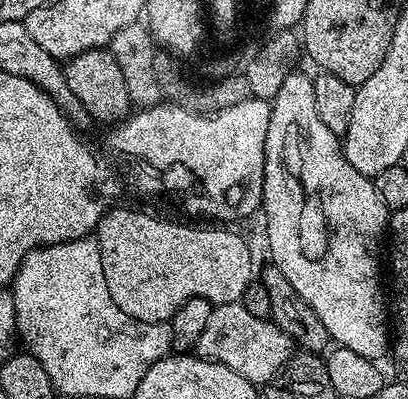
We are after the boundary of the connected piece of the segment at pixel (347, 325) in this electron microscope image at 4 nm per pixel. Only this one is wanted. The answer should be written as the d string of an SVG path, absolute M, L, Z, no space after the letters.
M296 69L288 70L287 76L281 81L281 89L277 89L274 99L270 100L269 129L265 133L265 173L263 174L263 201L261 215L267 218L267 247L271 250L270 262L289 280L289 285L297 289L297 293L317 313L321 325L325 325L328 336L338 346L353 349L353 353L361 353L361 357L382 360L382 355L389 351L389 299L383 296L383 275L379 272L379 246L384 246L385 232L389 227L389 212L385 201L381 201L381 193L377 193L374 178L357 173L353 165L343 156L340 136L334 135L317 117L317 101L315 100L315 80L309 74L302 75Z

